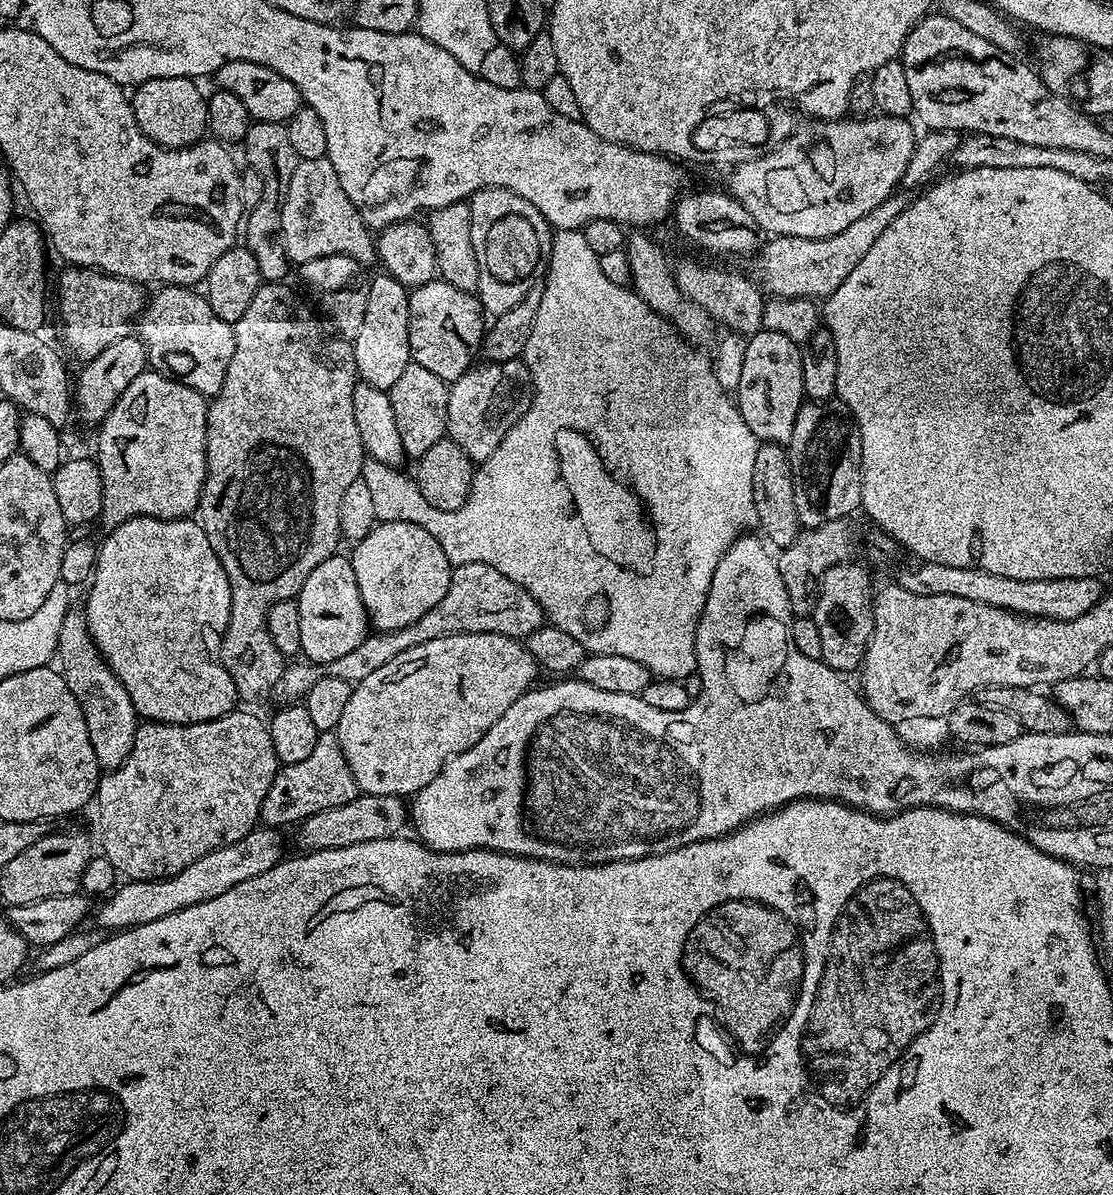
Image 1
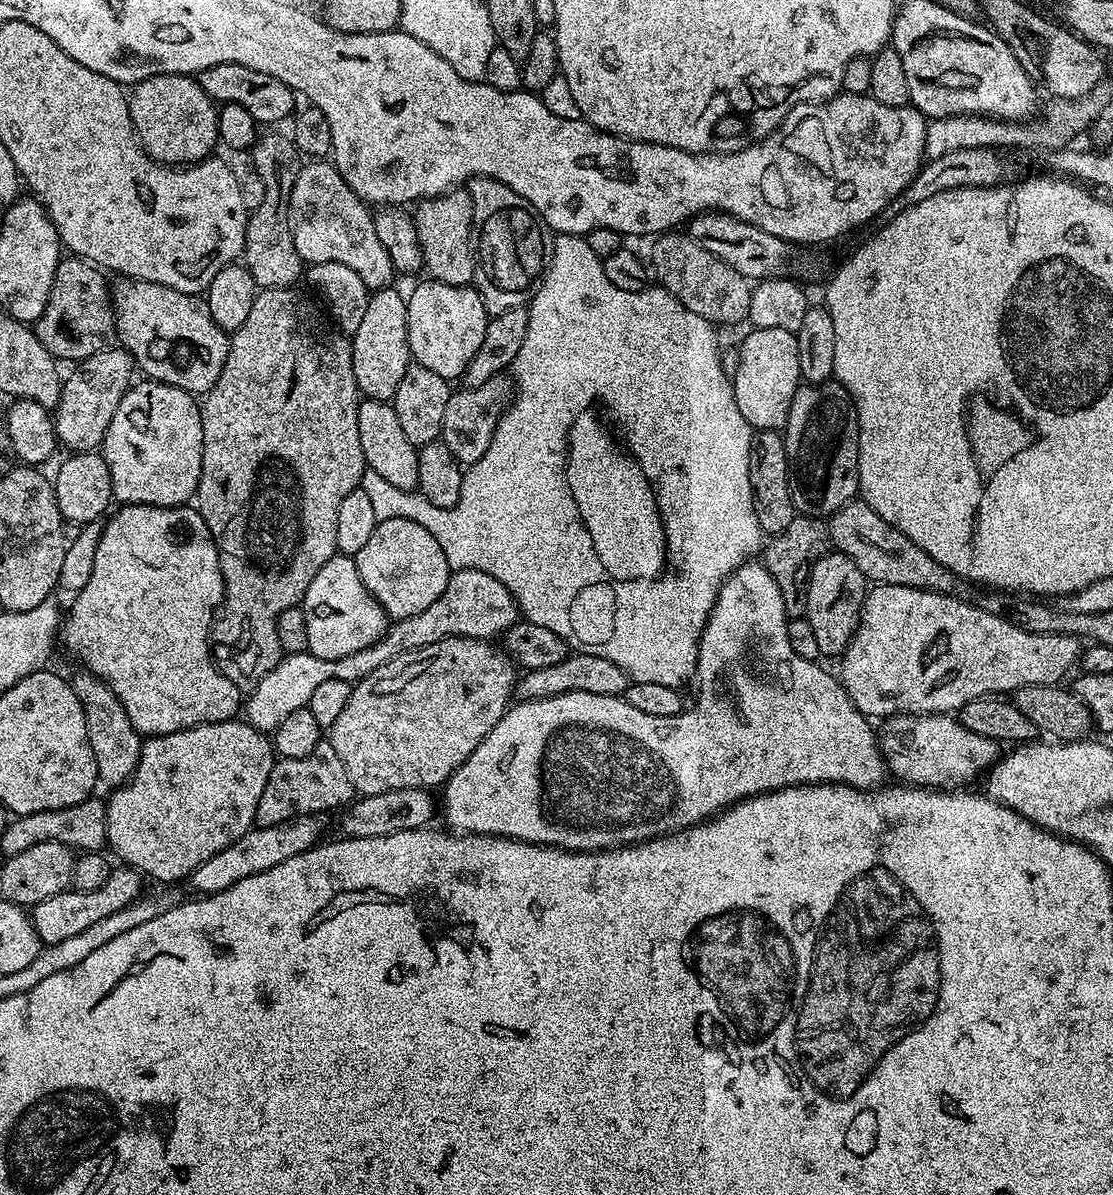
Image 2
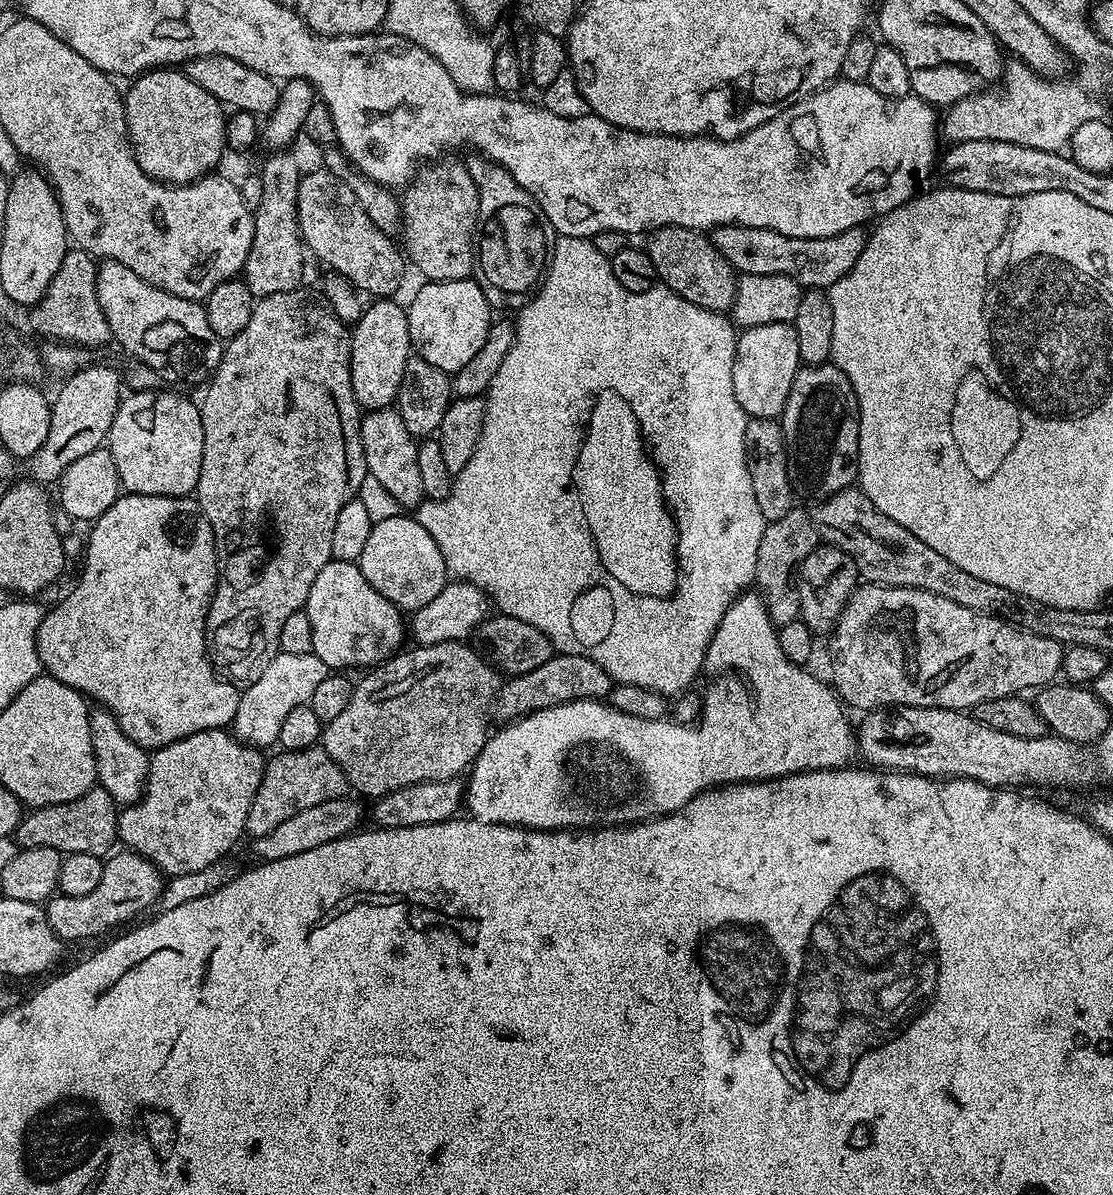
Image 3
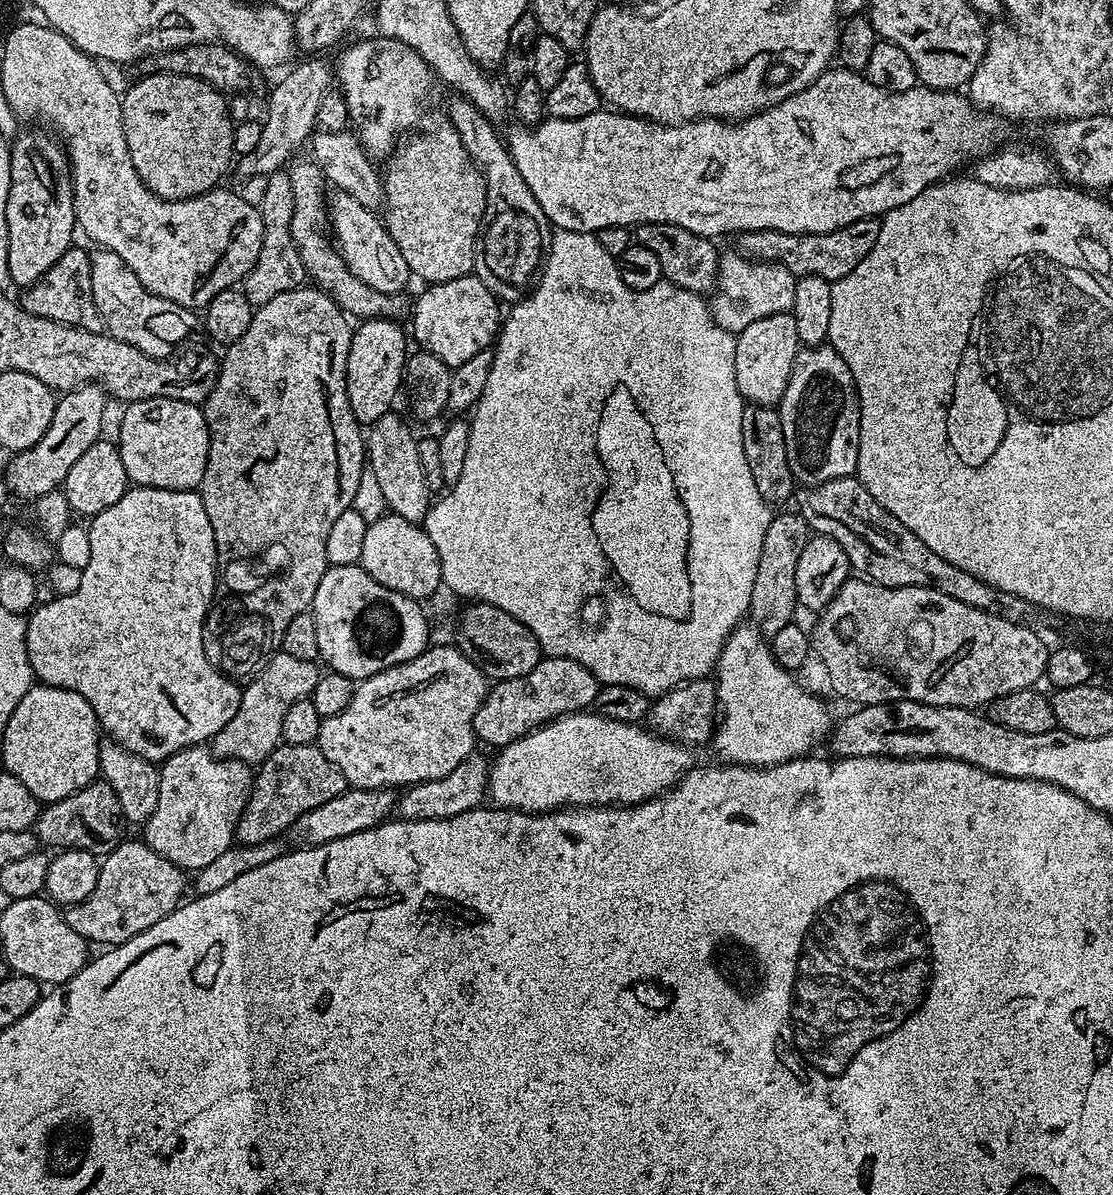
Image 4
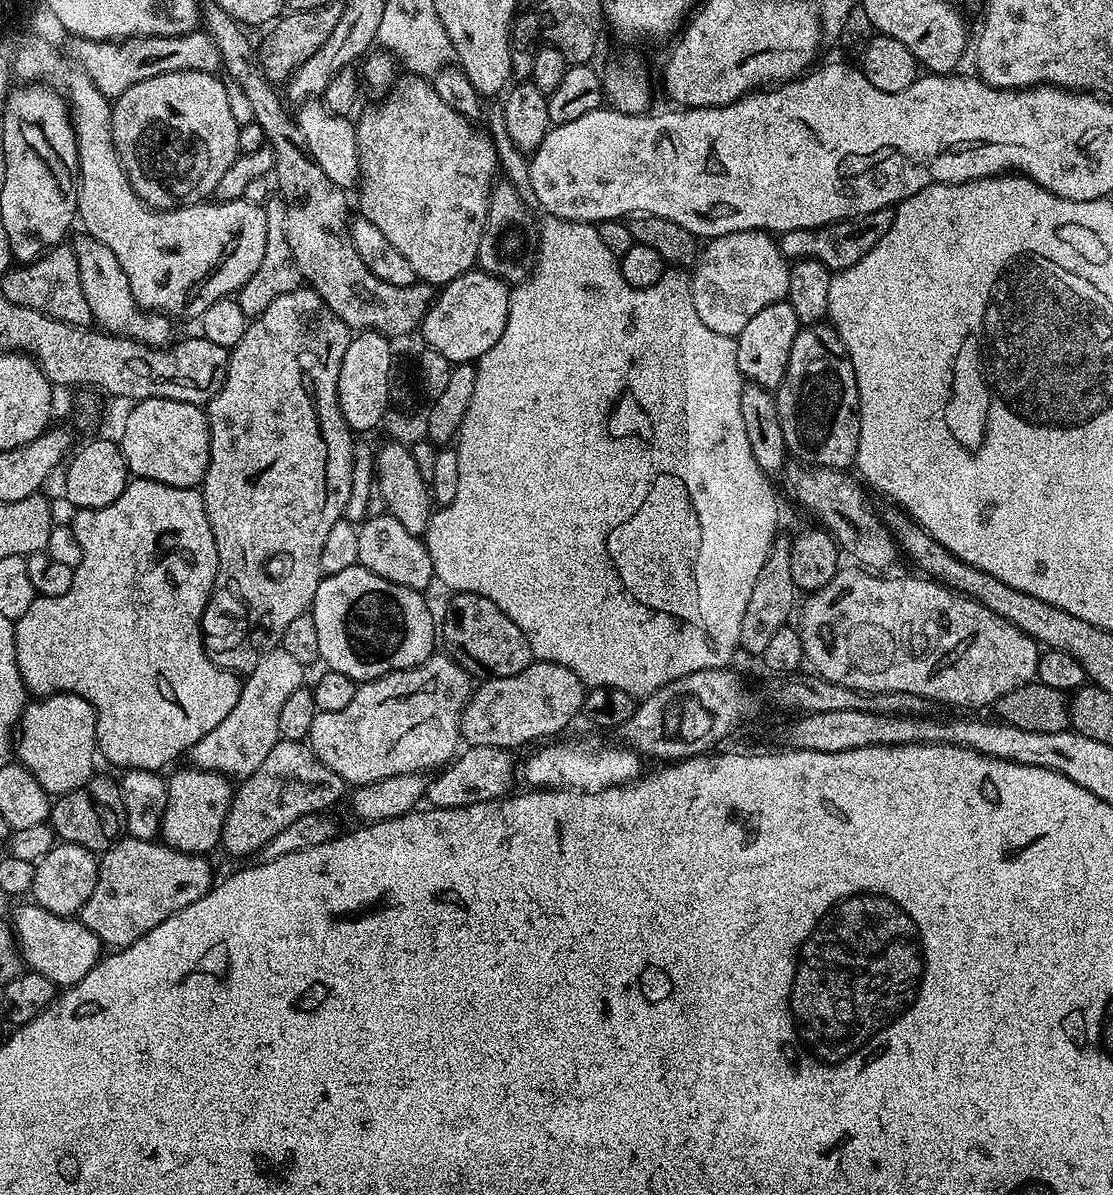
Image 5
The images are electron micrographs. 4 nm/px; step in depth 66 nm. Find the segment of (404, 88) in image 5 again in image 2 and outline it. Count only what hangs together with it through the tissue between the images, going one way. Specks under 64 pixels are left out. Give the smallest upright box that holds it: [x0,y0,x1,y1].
[414,190,477,286]

